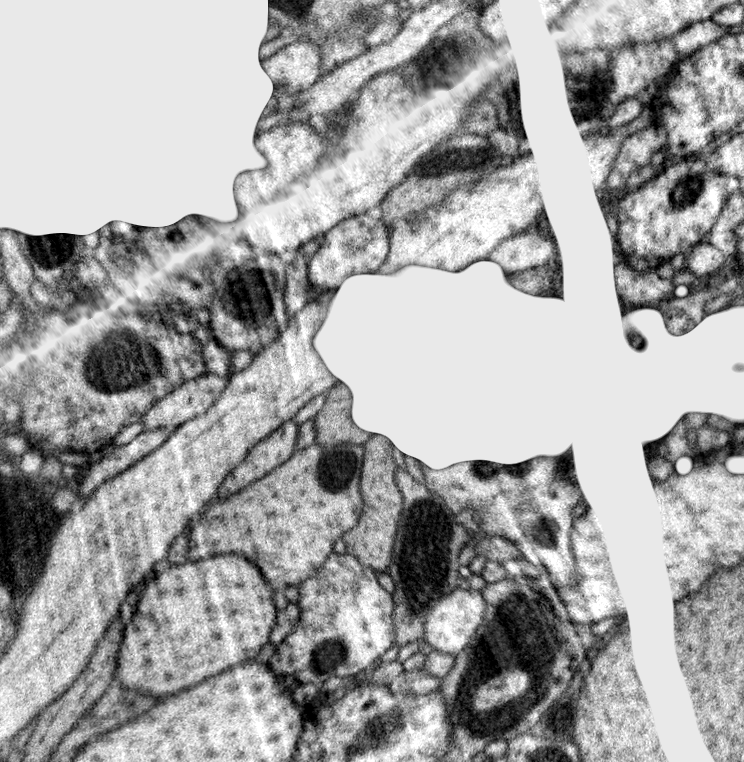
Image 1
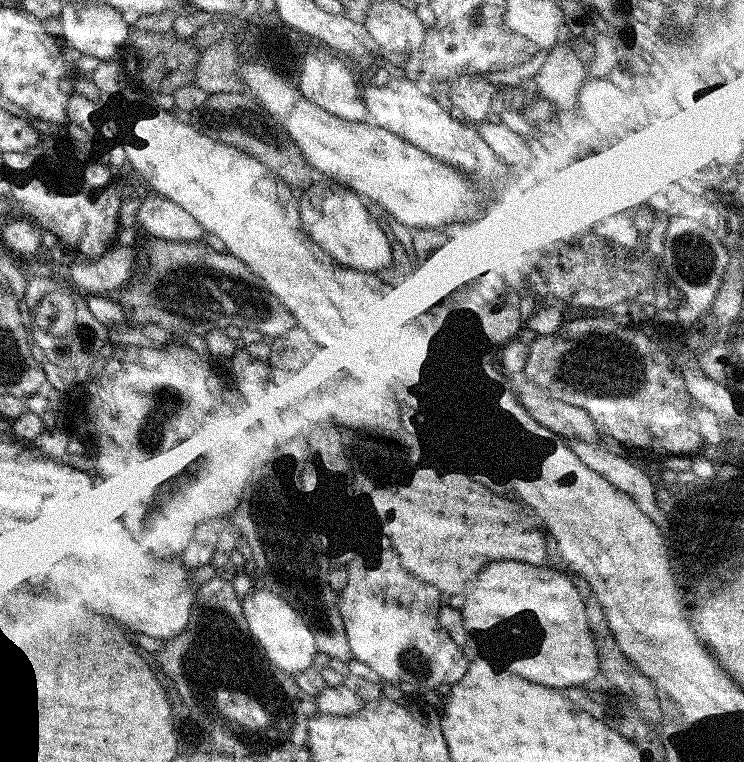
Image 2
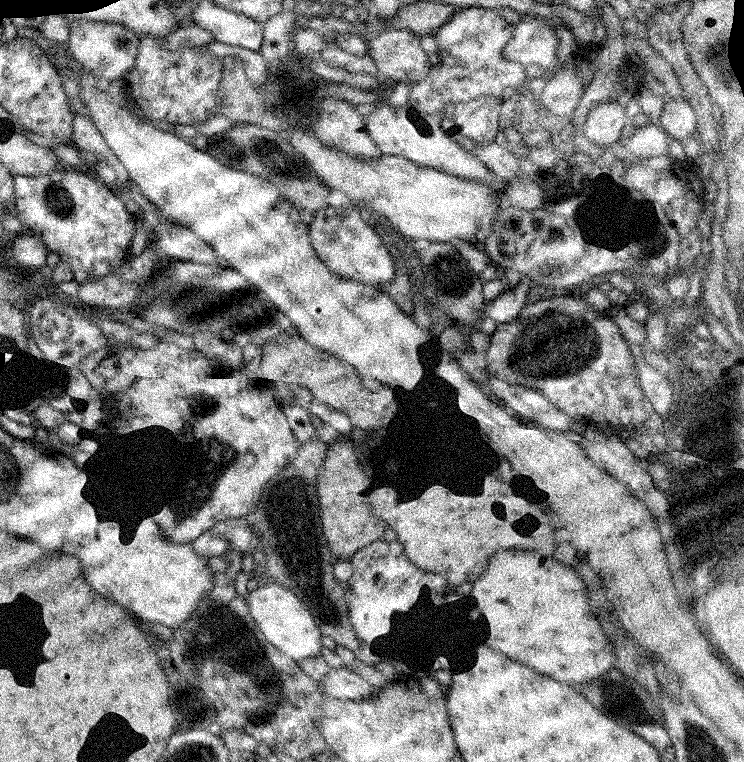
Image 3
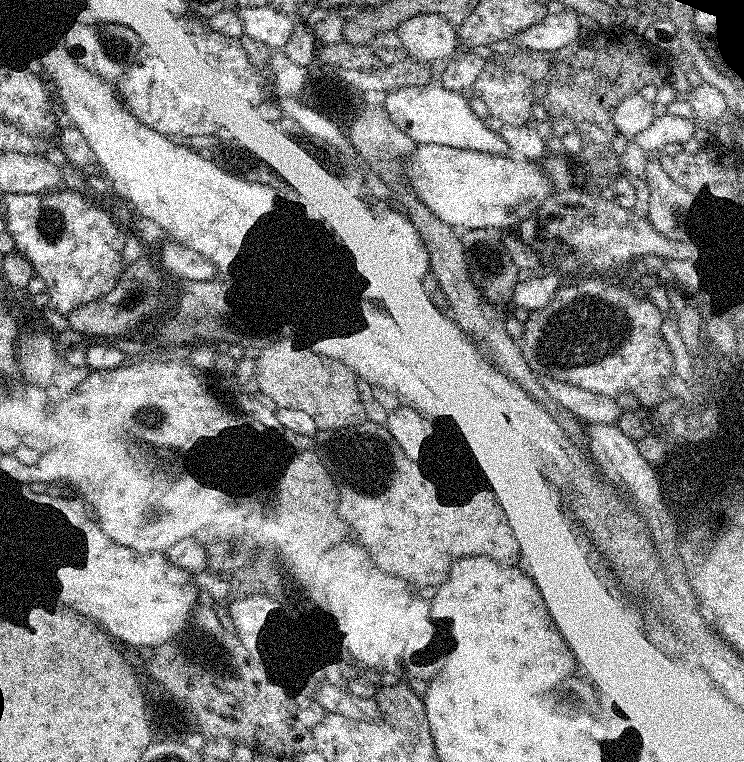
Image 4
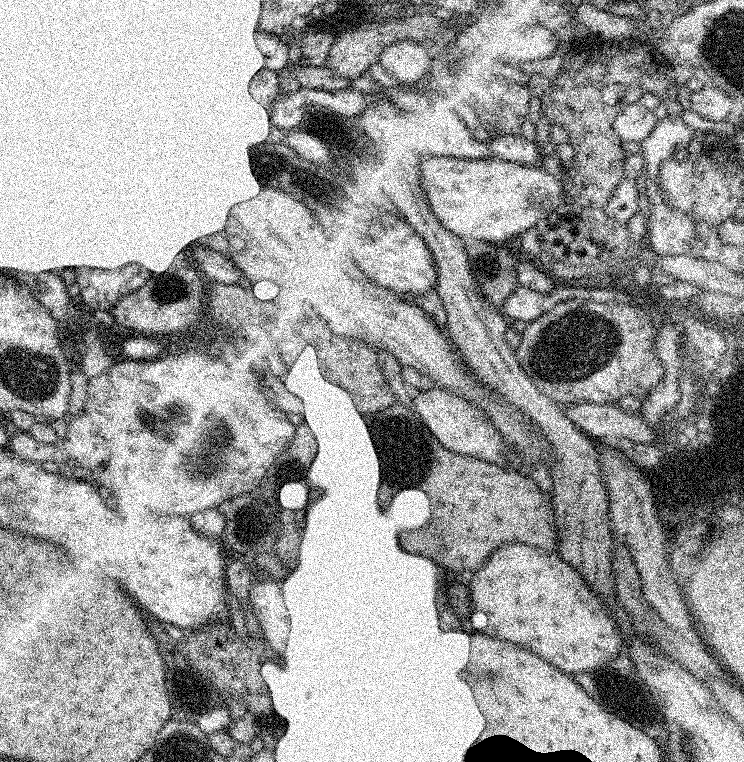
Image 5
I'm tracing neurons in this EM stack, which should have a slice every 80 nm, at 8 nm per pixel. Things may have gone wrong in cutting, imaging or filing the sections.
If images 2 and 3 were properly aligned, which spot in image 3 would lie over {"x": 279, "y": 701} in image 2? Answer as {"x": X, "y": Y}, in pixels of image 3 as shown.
{"x": 272, "y": 677}

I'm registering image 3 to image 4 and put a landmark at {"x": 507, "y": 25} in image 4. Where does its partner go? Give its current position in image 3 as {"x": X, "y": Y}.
{"x": 473, "y": 42}

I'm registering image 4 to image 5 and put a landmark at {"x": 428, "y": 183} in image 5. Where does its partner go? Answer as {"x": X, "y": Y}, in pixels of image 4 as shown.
{"x": 431, "y": 174}

